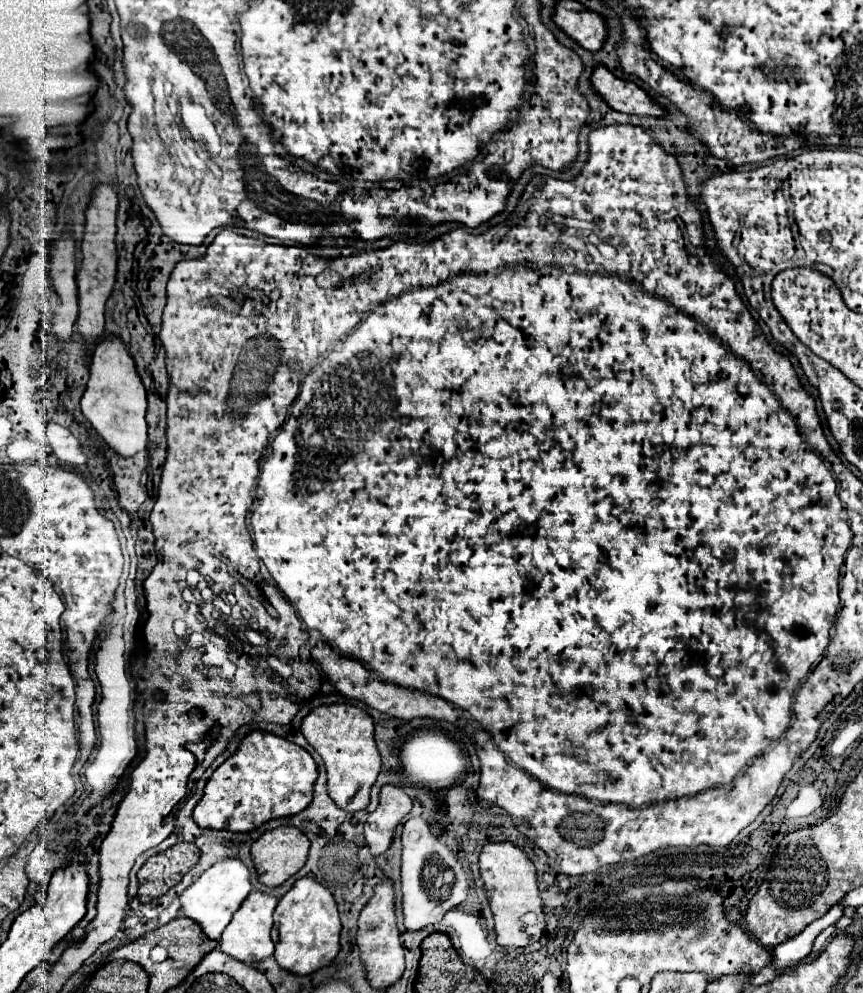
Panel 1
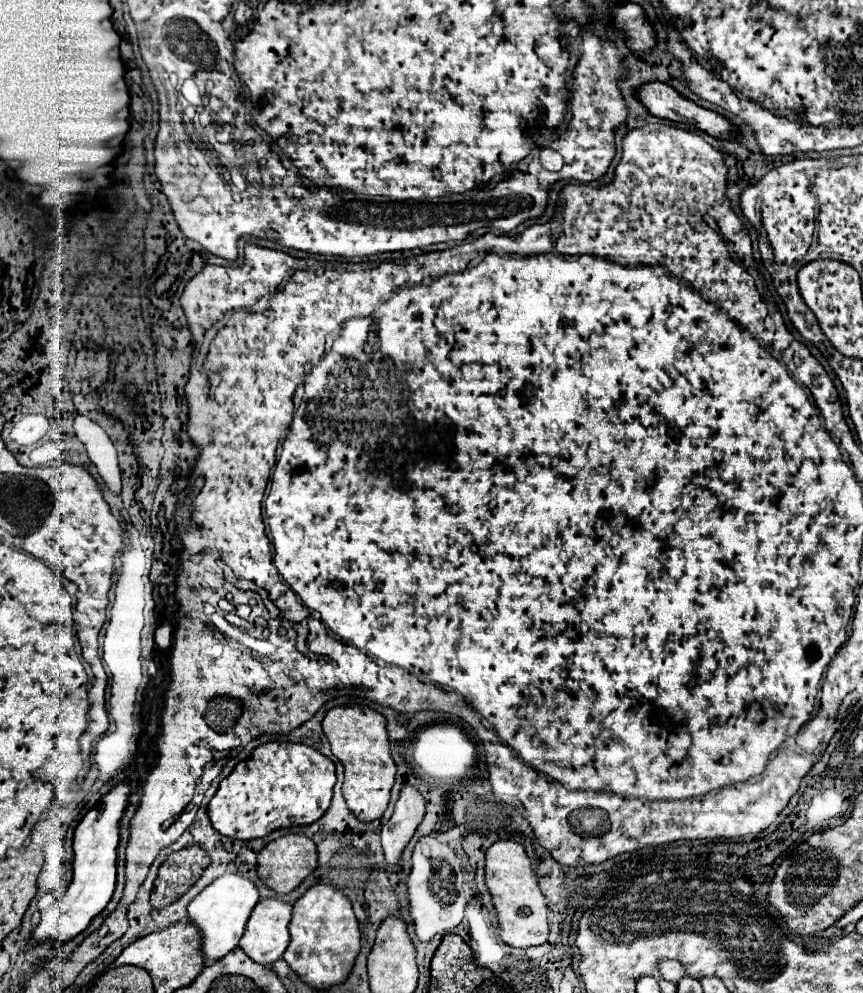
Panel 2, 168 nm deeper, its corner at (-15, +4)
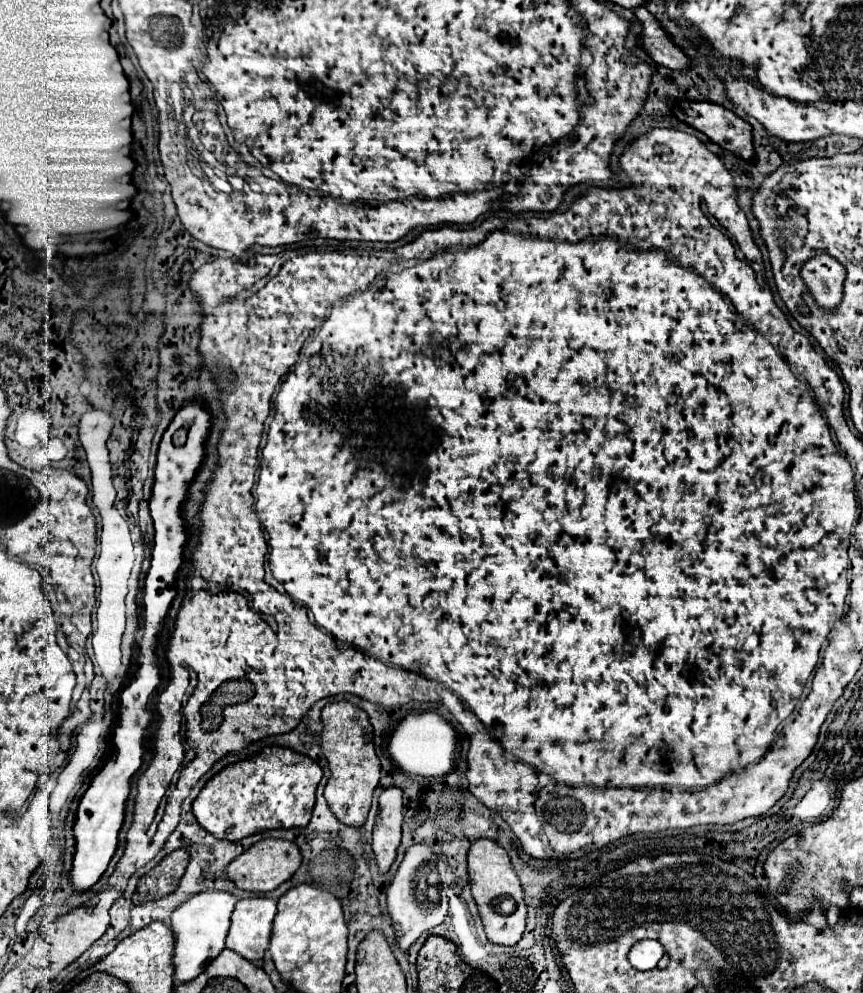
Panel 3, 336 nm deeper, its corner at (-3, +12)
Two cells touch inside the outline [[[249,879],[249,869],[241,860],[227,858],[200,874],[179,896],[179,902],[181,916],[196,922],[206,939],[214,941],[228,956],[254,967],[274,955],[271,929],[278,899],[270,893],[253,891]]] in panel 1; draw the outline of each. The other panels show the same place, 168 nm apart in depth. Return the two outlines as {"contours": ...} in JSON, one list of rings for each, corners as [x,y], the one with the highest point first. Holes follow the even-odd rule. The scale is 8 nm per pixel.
{"contours":[[[[227,858],[216,862],[204,874],[200,874],[196,882],[187,887],[179,896],[181,916],[187,917],[201,927],[206,939],[219,944],[225,928],[232,921],[233,915],[252,890],[249,869],[241,860]]],[[[251,891],[241,904],[240,909],[233,915],[233,919],[224,930],[218,949],[225,952],[247,966],[254,967],[269,956],[274,955],[274,942],[271,938],[271,929],[274,923],[273,913],[278,899],[270,893]]]]}

